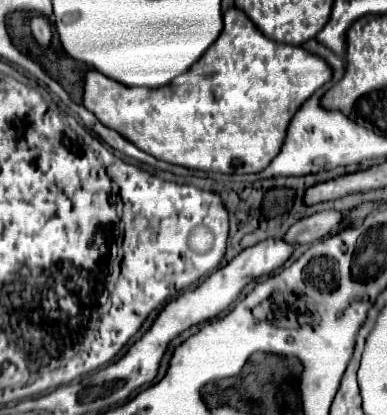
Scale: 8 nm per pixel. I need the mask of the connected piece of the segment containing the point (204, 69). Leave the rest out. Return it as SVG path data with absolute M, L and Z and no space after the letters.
M232 7L224 13L224 31L212 45L212 51L208 51L192 71L180 75L176 83L160 91L148 91L146 87L124 87L90 69L84 79L84 107L92 111L102 125L118 131L124 139L156 159L198 171L258 173L278 155L284 143L282 139L286 137L286 125L298 107L330 79L332 71L324 59L308 55L302 47L264 37L240 9Z

